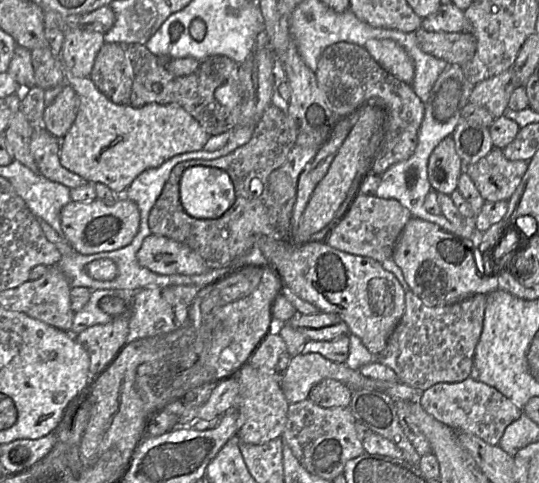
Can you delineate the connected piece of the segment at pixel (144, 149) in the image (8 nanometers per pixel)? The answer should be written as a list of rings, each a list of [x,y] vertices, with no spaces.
[[[65,71],[66,83],[76,92],[79,109],[76,119],[61,139],[59,159],[67,170],[88,183],[102,183],[116,194],[123,192],[143,171],[156,168],[175,155],[202,150],[211,137],[181,106],[176,104],[147,104],[135,108],[130,104],[115,104],[94,84],[90,77],[77,77]]]

